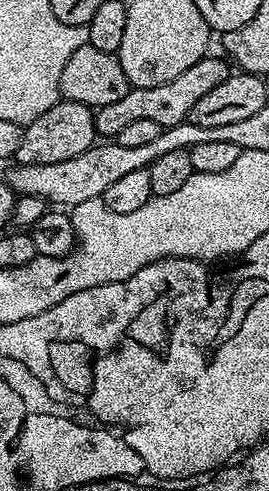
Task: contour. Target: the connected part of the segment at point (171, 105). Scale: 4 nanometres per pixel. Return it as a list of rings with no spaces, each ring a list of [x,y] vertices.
[[[208,56],[197,60],[197,64],[193,64],[193,68],[181,72],[181,76],[169,80],[169,84],[157,84],[153,88],[137,86],[125,96],[121,96],[121,100],[115,101],[114,104],[98,107],[95,110],[96,135],[107,140],[114,139],[121,132],[121,128],[133,124],[133,120],[157,120],[157,124],[161,124],[164,128],[188,121],[193,104],[197,104],[197,100],[201,100],[201,96],[209,96],[209,92],[213,92],[213,88],[217,88],[217,84],[230,78],[233,73],[232,67],[222,57],[219,58]]]

